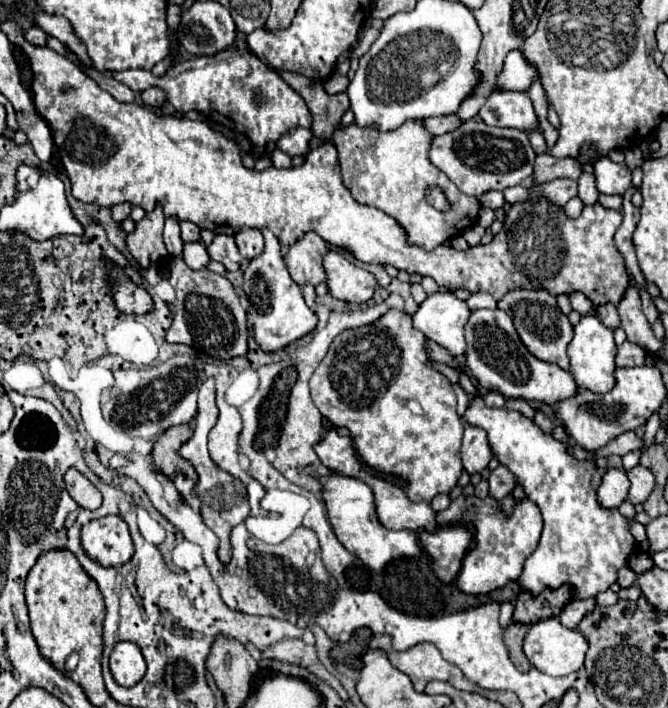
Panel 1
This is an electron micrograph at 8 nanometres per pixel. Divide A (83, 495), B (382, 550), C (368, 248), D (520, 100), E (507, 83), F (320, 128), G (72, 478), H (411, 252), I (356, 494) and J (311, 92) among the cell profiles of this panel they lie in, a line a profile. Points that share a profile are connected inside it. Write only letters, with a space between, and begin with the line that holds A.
A G
B I
C H
D
E
F J

